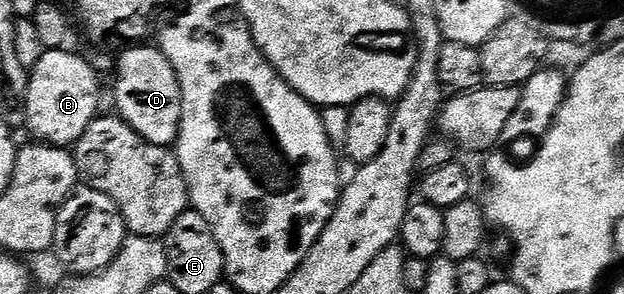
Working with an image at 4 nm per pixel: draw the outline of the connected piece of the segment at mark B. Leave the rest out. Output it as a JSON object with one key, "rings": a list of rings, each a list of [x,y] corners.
{"rings":[[[46,49],[43,59],[29,73],[25,96],[25,125],[38,142],[72,147],[87,131],[101,105],[101,81],[98,70],[88,60],[69,49]]]}

